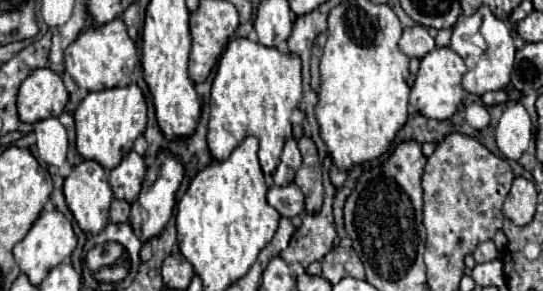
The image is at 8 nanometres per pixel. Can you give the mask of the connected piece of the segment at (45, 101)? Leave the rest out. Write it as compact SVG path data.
M34 70L18 92L18 116L22 122L34 124L50 116L60 116L68 102L64 82L52 70Z

